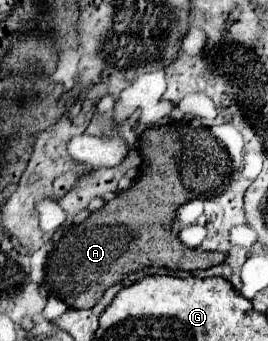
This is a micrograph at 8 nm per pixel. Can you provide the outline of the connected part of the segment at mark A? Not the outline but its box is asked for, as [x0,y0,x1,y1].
[46,122,232,308]

